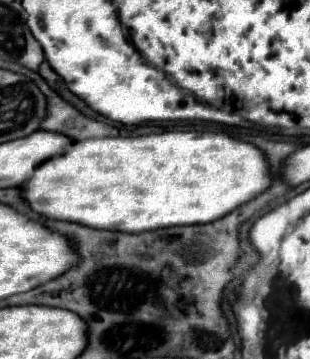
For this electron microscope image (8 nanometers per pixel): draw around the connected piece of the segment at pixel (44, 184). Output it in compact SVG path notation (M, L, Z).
M189 130L129 138L119 136L81 140L65 154L41 164L21 188L31 208L45 218L69 220L91 228L135 234L169 226L215 222L263 194L271 186L271 182L273 178L267 154L255 144L243 142L223 132Z

